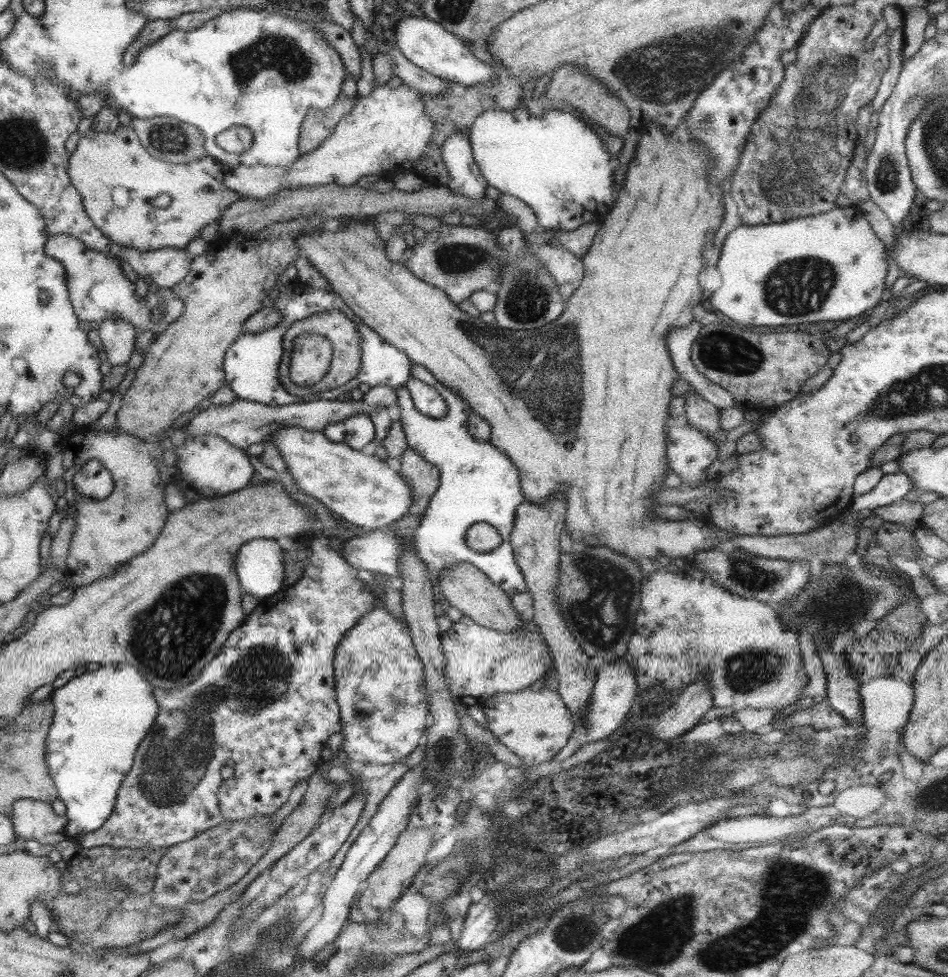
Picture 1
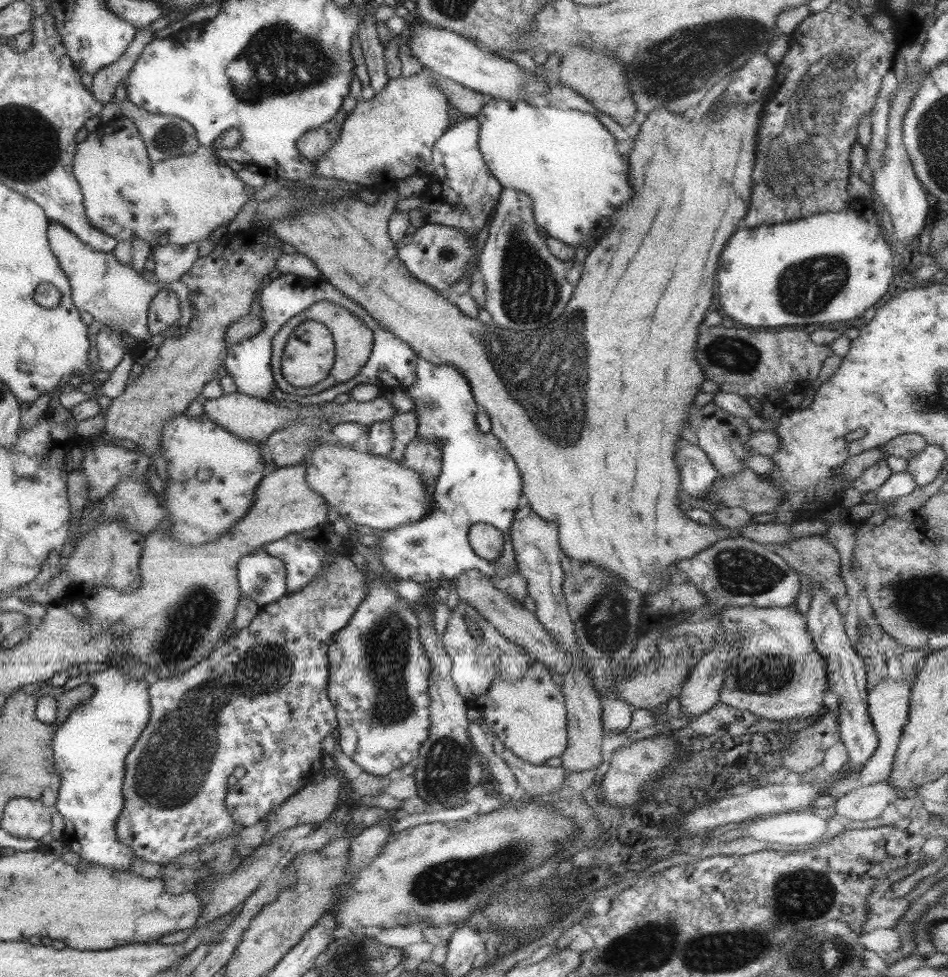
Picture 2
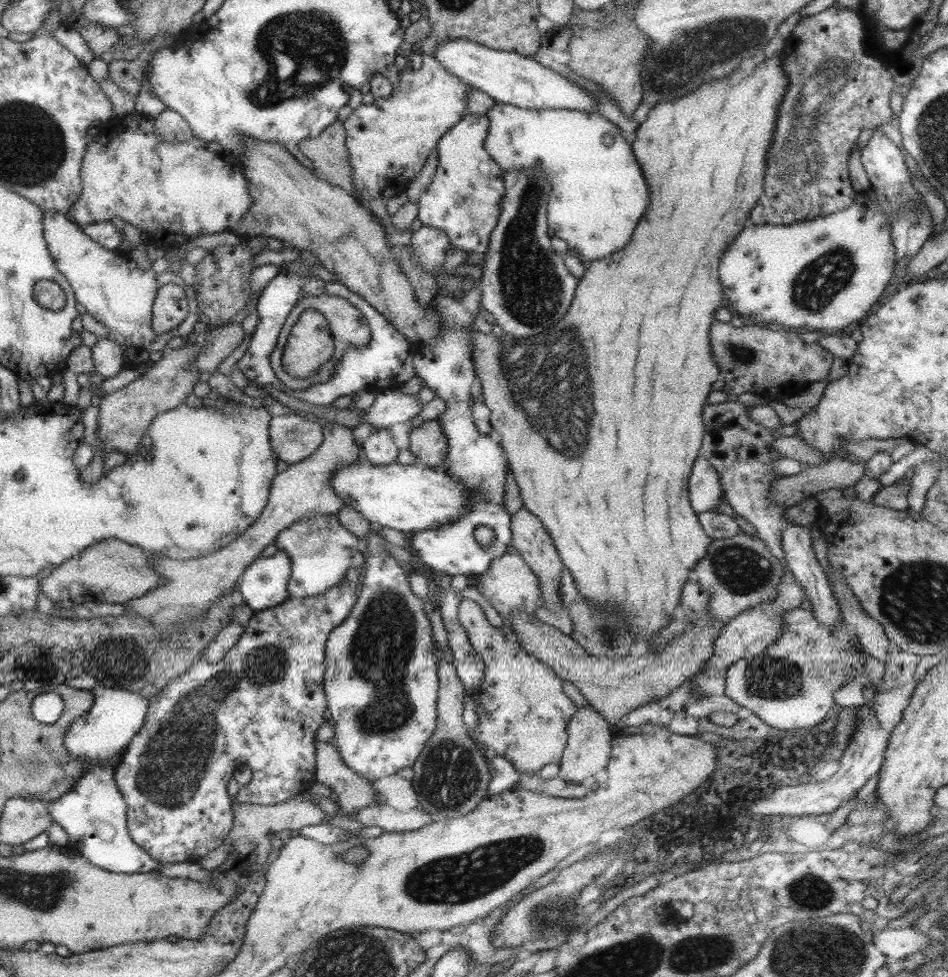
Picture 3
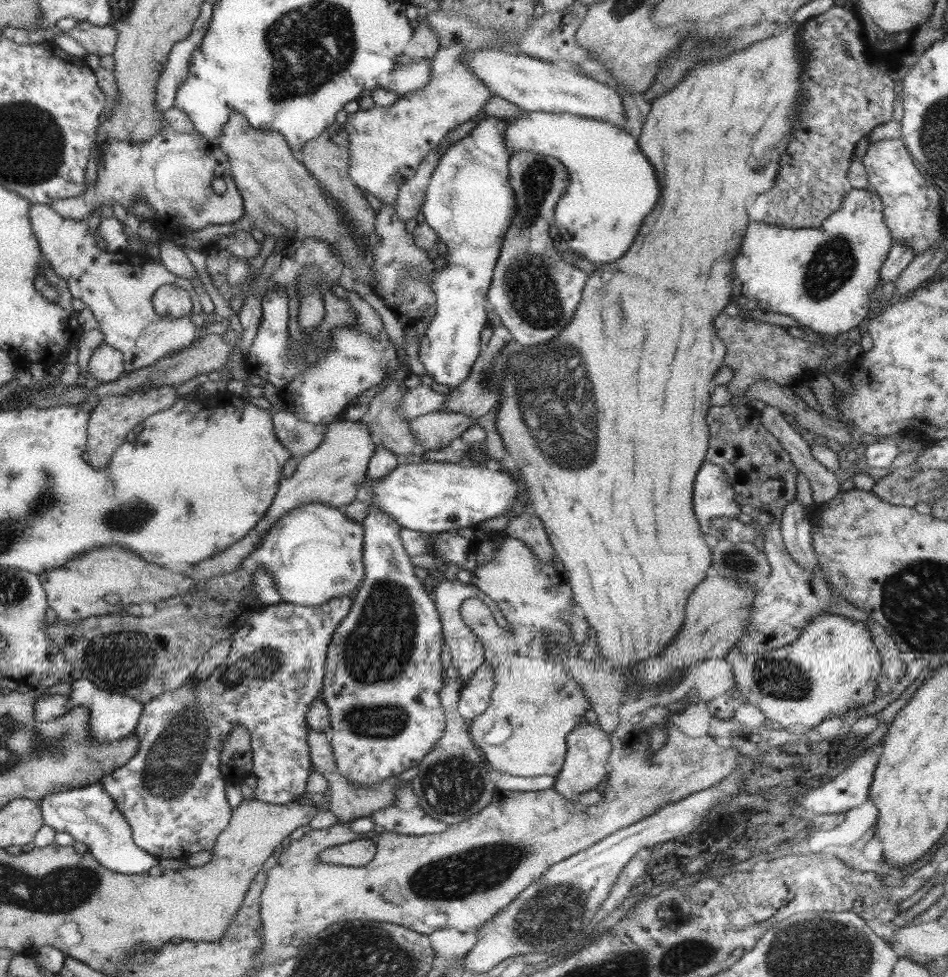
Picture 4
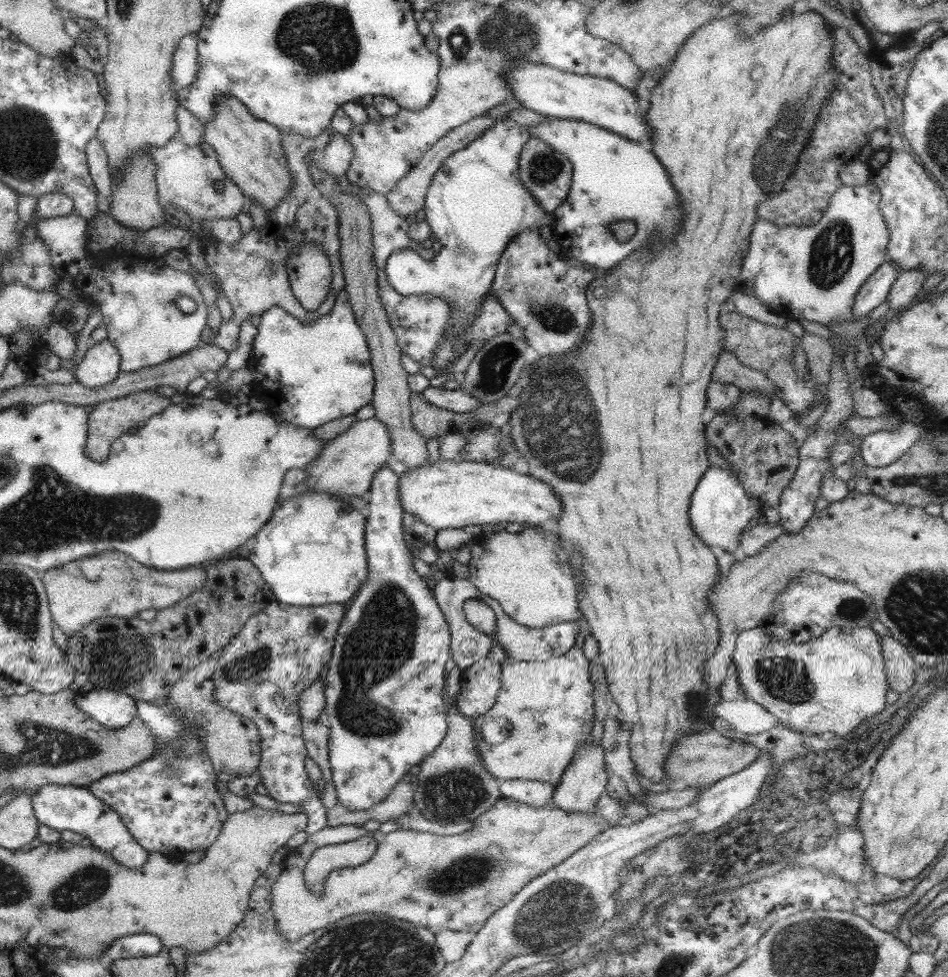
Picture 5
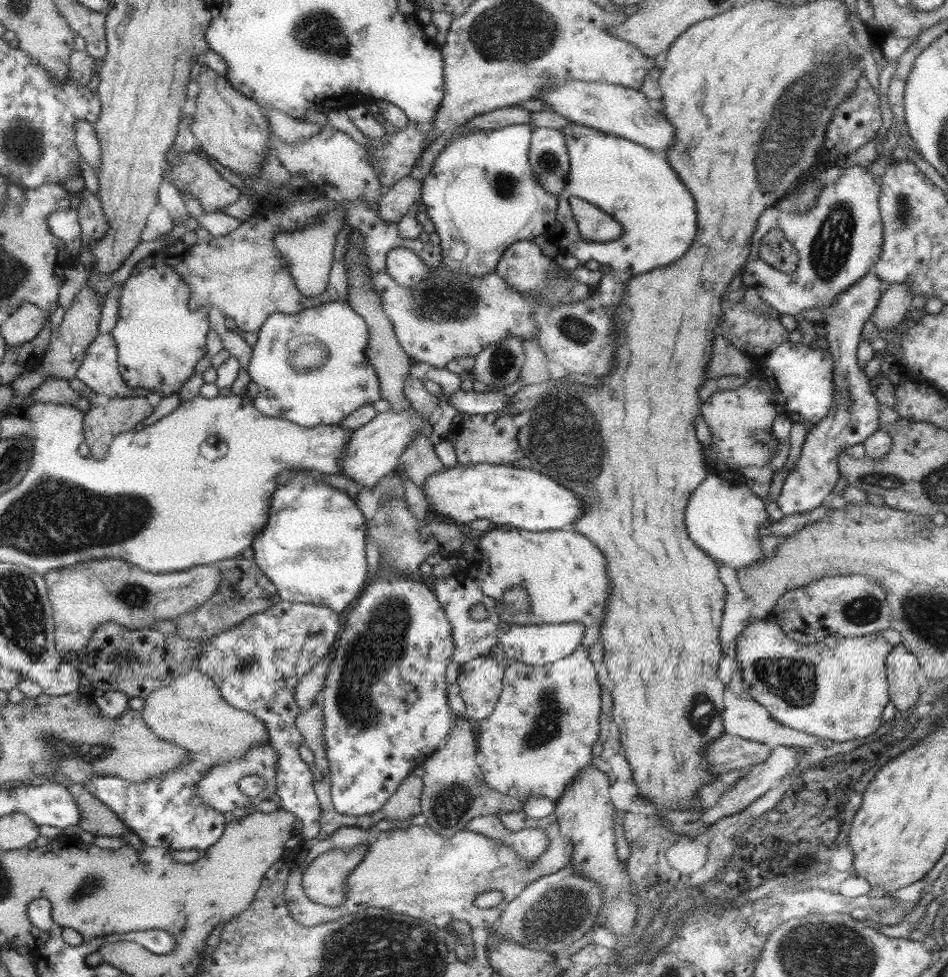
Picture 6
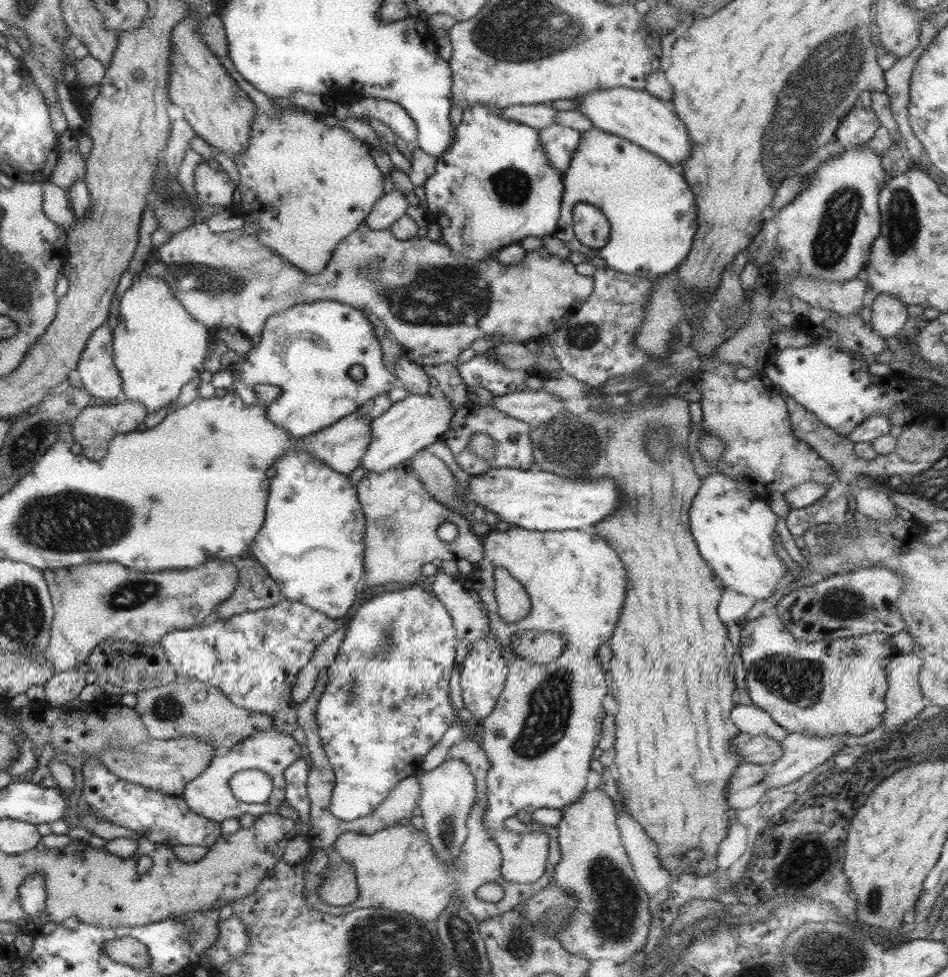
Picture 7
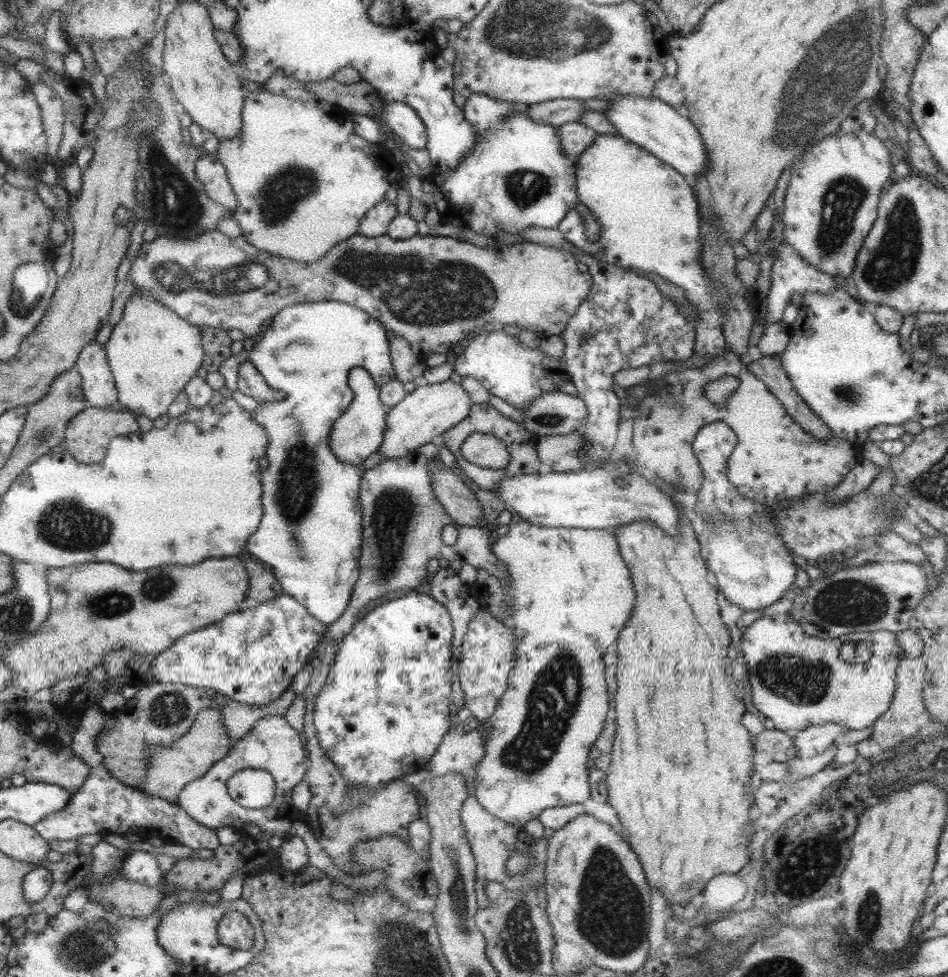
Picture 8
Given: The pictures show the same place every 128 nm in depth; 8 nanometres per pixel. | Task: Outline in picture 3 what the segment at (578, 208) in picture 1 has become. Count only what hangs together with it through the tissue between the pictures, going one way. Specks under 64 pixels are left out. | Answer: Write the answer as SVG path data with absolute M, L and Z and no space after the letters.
M496 102L496 106L490 108L486 113L484 116L487 116L490 120L490 127L488 137L484 140L484 147L486 147L486 151L488 151L490 157L502 167L502 174L506 173L506 170L512 171L512 168L526 168L526 166L536 166L536 164L546 170L548 180L550 180L550 184L552 184L552 196L550 196L550 202L548 202L548 228L552 230L554 236L565 240L569 248L576 248L578 254L582 254L586 262L592 262L602 259L604 256L610 256L610 254L622 250L622 248L630 242L630 236L632 236L632 232L634 232L634 228L636 228L636 224L638 224L638 220L640 220L640 216L644 214L644 210L646 210L648 204L650 204L650 189L648 189L646 177L644 177L644 173L642 173L642 167L640 167L640 163L636 161L633 148L630 143L622 137L621 130L616 124L612 124L612 122L609 122L596 112L566 109L524 109L500 102Z

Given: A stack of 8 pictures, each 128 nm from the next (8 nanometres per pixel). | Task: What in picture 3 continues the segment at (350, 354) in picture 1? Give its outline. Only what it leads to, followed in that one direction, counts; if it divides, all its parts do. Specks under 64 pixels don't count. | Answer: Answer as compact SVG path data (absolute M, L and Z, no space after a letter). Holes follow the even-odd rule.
M306 293L304 297L300 297L300 300L296 301L294 309L290 311L290 315L288 315L288 318L285 320L282 330L278 336L278 340L276 340L274 350L272 350L272 354L270 354L270 364L272 370L276 373L276 377L278 377L284 385L294 390L304 390L306 387L314 385L314 383L328 381L328 379L332 377L332 373L334 373L334 367L338 365L338 361L340 361L340 359L342 359L342 355L346 353L346 349L348 349L348 347L364 346L367 341L367 337L369 337L369 331L366 327L366 323L360 320L358 311L353 306L349 306L346 299L338 296L330 296L324 293L320 293L319 295L310 295L310 293ZM310 307L312 307L312 309L318 309L318 311L326 317L326 320L328 320L335 352L332 357L324 363L324 365L320 365L320 369L318 369L314 375L310 375L308 377L294 377L288 373L288 371L284 369L284 365L282 365L282 352L284 352L284 346L286 346L286 340L288 340L292 327L300 318L300 315L304 313L304 309L310 309Z

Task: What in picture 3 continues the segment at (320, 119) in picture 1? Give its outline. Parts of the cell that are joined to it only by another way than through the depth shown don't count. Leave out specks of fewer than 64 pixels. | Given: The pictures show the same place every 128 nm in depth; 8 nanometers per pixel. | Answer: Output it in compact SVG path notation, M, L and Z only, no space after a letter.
M340 120L328 126L318 137L306 138L298 144L302 154L310 159L314 170L324 174L328 182L356 195L350 165L350 153L345 146L345 127Z

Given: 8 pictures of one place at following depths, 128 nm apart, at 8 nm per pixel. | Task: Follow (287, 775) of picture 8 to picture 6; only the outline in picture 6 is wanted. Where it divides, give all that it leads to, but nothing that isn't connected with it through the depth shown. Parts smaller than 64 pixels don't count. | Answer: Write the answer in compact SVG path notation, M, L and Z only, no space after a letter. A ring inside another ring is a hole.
M270 743L254 745L240 759L222 761L210 767L206 771L206 775L196 783L194 792L204 806L210 806L220 814L232 812L236 808L255 806L260 804L262 800L270 800L270 796L276 793L276 768L278 768L278 751ZM250 775L258 775L266 781L266 788L258 796L252 798L244 796L238 788L238 781Z

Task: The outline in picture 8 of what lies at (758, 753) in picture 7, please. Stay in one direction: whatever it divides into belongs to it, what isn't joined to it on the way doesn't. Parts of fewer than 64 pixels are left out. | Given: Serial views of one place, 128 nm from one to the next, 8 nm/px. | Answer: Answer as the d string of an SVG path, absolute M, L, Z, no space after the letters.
M778 729L766 730L762 735L754 738L753 750L769 752L776 762L787 762L798 754L794 745L794 735Z

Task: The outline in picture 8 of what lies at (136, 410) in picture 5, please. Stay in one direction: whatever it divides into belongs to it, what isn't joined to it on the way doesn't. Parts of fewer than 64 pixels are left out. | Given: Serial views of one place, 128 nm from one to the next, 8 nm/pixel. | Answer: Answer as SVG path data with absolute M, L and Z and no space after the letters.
M87 406L78 414L74 415L68 424L64 433L64 450L70 454L78 463L96 464L104 459L107 453L107 447L111 439L118 436L127 436L139 431L136 414L128 410L112 410L112 408L94 408Z

